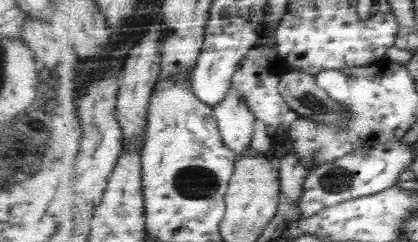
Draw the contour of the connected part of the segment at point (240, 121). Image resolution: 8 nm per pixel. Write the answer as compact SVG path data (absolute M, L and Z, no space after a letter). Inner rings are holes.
M232 88L225 101L214 107L223 141L241 157L249 154L255 138L258 117L242 98L237 88Z

